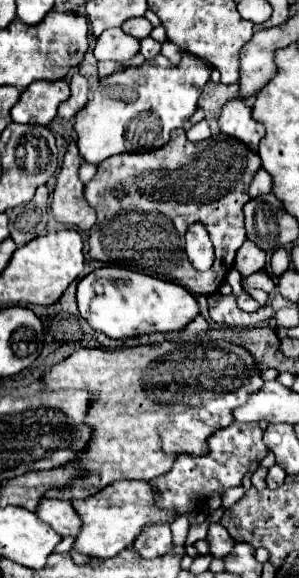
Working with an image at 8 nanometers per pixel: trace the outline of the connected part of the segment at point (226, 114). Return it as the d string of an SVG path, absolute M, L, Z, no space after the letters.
M232 98L218 118L220 132L234 136L254 152L258 150L260 140L264 138L264 126L252 118L252 100Z

